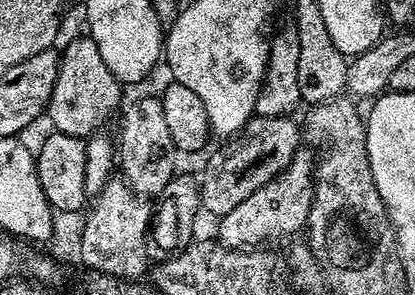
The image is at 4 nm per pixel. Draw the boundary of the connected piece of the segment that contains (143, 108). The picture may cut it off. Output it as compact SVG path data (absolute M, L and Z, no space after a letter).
M159 95L140 96L133 104L125 103L119 120L119 175L128 183L135 196L141 198L160 197L162 190L166 190L166 186L172 181L172 177L177 175L176 159L178 159L178 153L174 146L174 138L170 138L170 130Z

